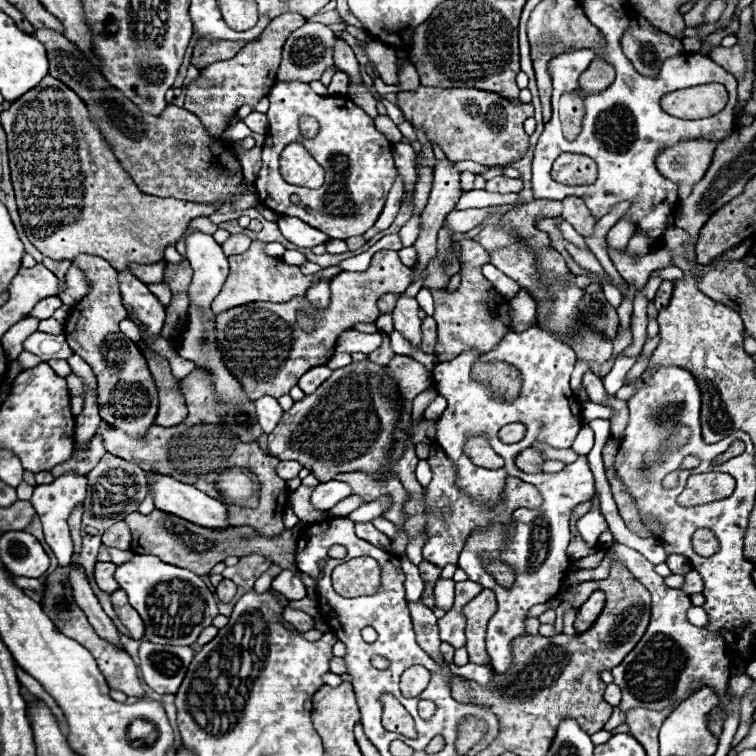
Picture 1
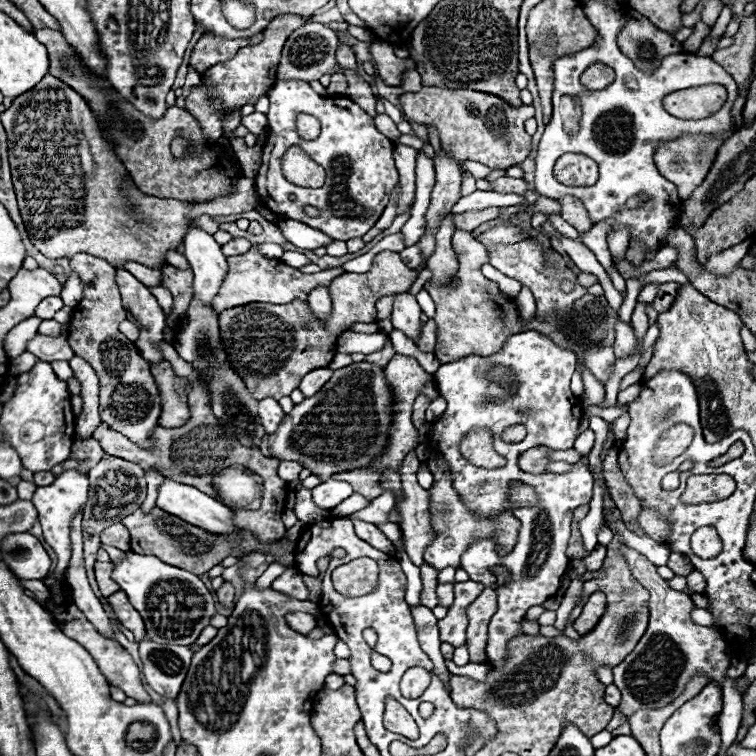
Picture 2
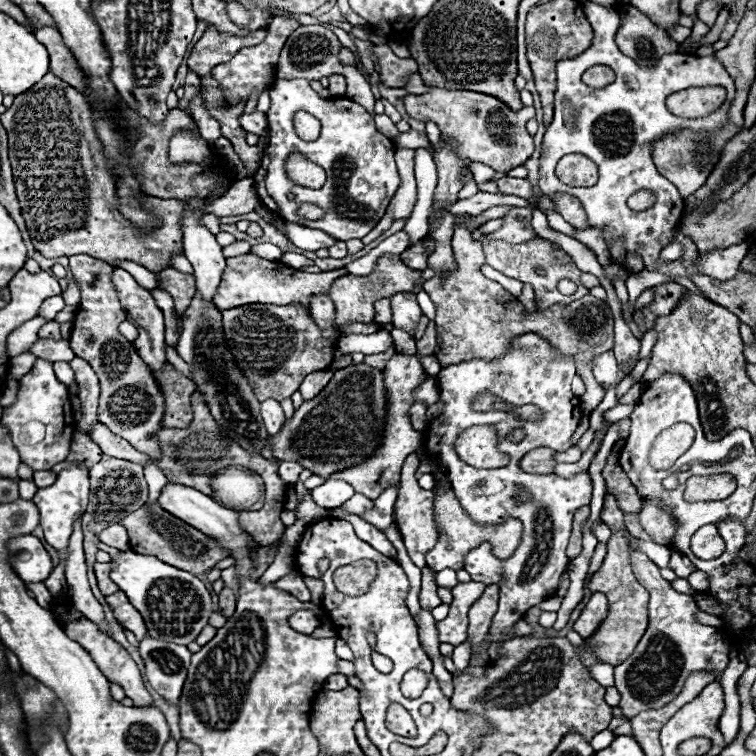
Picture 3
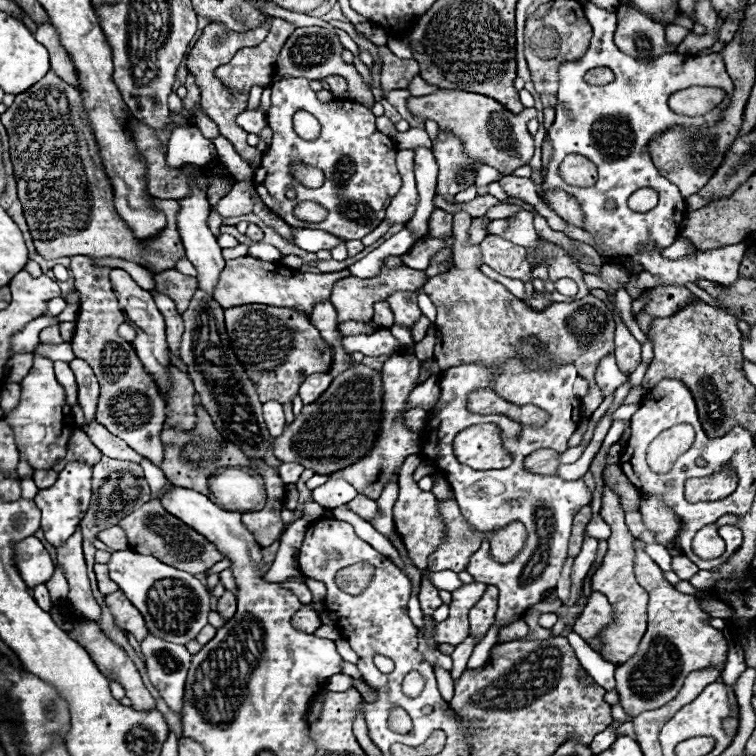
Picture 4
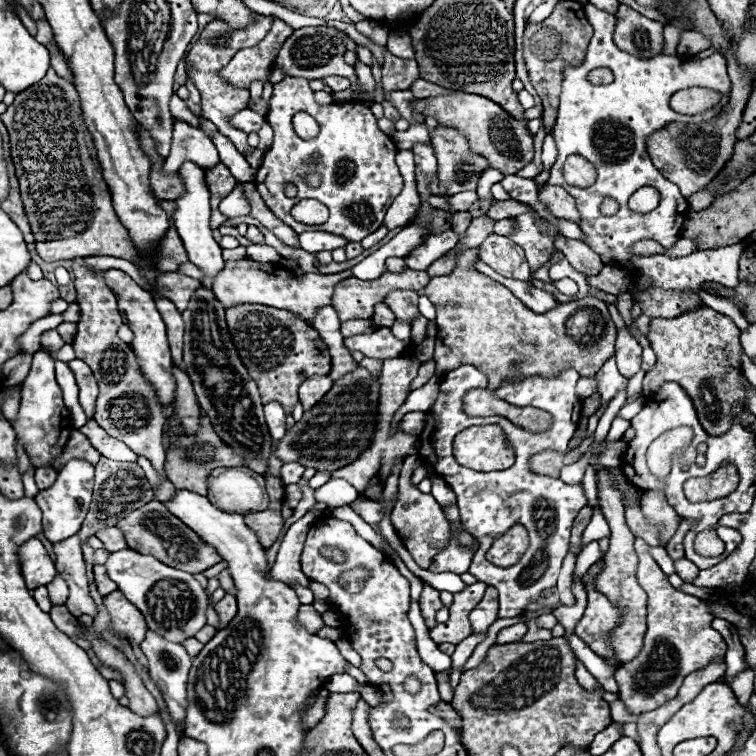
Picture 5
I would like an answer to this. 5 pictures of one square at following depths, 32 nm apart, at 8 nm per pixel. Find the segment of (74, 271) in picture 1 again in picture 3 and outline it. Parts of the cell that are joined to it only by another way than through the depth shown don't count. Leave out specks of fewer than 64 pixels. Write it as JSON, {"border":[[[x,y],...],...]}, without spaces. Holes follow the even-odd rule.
{"border":[[[70,282],[68,290],[62,294],[62,298],[64,298],[66,304],[70,304],[70,306],[78,306],[78,302],[80,302],[80,290],[78,290],[76,282]]]}

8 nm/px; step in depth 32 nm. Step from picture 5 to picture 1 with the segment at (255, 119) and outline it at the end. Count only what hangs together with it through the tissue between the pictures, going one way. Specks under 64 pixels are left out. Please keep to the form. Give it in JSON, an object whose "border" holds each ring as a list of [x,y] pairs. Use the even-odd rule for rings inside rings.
{"border":[[[252,112],[250,116],[246,116],[242,122],[246,122],[246,126],[256,132],[256,134],[266,134],[266,128],[268,128],[268,118],[266,114],[260,114],[260,112]]]}

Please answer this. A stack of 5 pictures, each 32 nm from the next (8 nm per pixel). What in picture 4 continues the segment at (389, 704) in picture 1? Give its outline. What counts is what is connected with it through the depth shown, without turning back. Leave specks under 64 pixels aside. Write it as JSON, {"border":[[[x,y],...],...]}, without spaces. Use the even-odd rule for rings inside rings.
{"border":[[[395,707],[390,713],[389,727],[394,732],[405,734],[412,730],[412,720],[402,708]]]}

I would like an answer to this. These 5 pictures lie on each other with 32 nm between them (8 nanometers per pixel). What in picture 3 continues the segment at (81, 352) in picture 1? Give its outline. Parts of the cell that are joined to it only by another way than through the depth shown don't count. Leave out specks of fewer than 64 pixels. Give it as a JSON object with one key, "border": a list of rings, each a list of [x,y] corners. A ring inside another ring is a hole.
{"border":[[[86,254],[70,256],[69,267],[82,292],[82,300],[78,304],[76,320],[70,336],[70,346],[78,358],[86,360],[94,368],[100,380],[102,392],[100,392],[98,420],[106,424],[114,434],[134,444],[138,452],[146,452],[150,458],[158,460],[160,448],[154,432],[158,432],[158,428],[162,426],[164,400],[152,372],[140,360],[132,342],[128,342],[118,332],[118,326],[126,320],[126,312],[120,308],[118,292],[112,286],[110,274],[114,267]]]}

